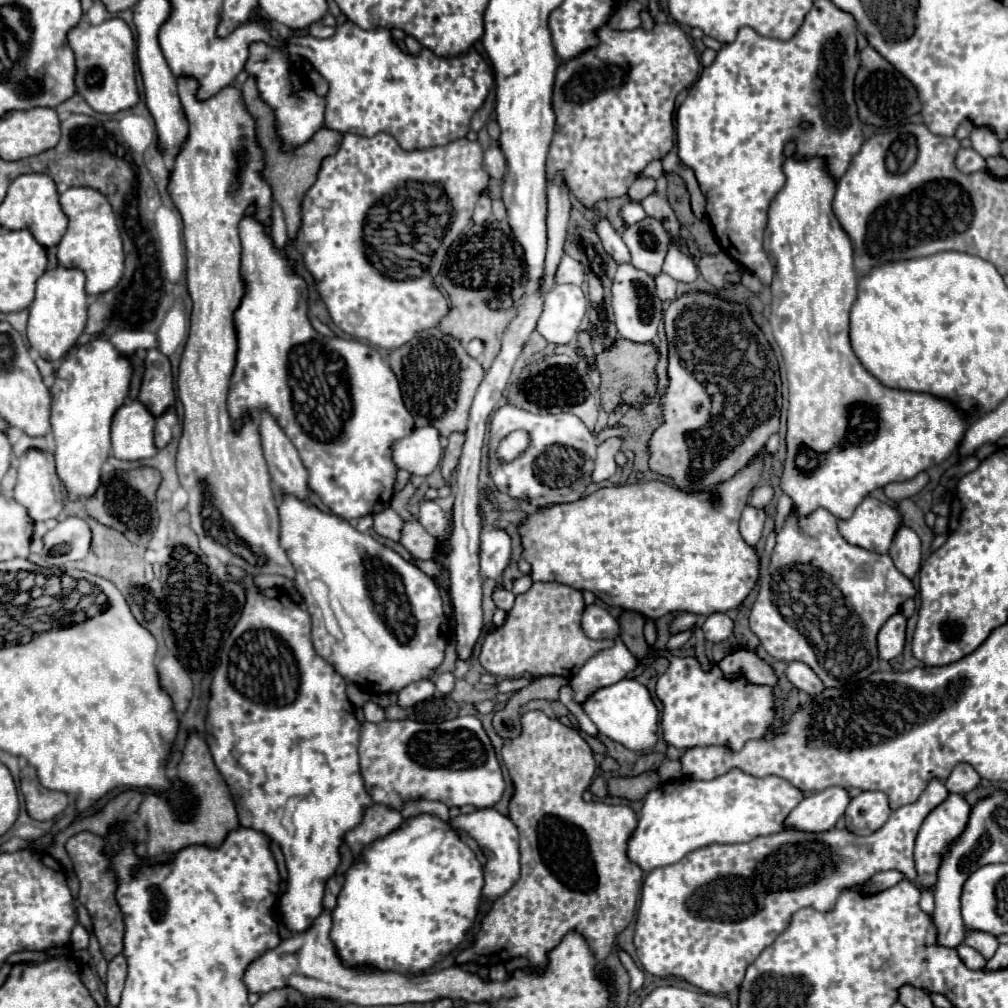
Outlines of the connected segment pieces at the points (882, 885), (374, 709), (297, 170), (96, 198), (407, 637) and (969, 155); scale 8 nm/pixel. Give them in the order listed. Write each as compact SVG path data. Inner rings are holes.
M880 871L876 873L868 883L862 885L862 891L864 893L878 893L878 891L884 891L888 887L894 887L896 883L900 883L904 879L904 875L900 871Z
M366 703L364 705L364 719L368 719L370 723L380 723L380 721L384 721L384 709L378 707L376 703Z
M248 77L246 83L242 85L242 93L244 93L244 103L246 103L248 111L256 117L258 141L266 153L266 169L264 169L266 183L272 187L274 199L284 209L288 235L294 237L298 231L298 225L300 225L300 199L306 193L306 189L316 181L316 173L320 169L322 159L328 155L334 155L338 151L342 133L328 129L328 127L320 127L320 131L316 131L316 135L312 135L312 139L308 139L308 143L304 143L304 147L296 147L296 151L280 151L280 139L276 139L276 119L272 119L272 107L268 107L268 103L264 103L264 99L260 99L260 91L256 91L256 79Z
M70 187L60 195L60 205L68 215L68 231L58 243L58 263L62 267L82 269L86 275L86 291L100 295L116 287L124 273L122 237L116 225L116 217L108 199L90 187Z
M278 495L280 515L280 545L288 553L296 569L294 587L304 595L312 615L312 643L316 653L326 659L344 679L360 685L366 693L398 693L408 683L430 679L444 659L448 641L448 621L442 609L442 597L434 581L422 573L414 563L404 561L396 551L378 543L372 535L356 531L342 517L322 511L310 501L296 499L296 495ZM320 579L328 585L330 607L336 615L338 635L332 635L322 621L322 611L310 595L308 581Z
M958 149L954 163L956 163L956 169L962 173L974 173L974 171L986 169L984 157L980 157L974 149Z

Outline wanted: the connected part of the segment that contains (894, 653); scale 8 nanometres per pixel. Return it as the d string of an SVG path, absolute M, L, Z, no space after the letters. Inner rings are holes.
M902 613L892 615L878 633L878 651L880 659L894 659L902 653L906 643L906 617Z

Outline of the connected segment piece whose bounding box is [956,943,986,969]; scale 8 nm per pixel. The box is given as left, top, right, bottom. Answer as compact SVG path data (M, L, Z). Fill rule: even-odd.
M964 943L960 947L956 947L956 949L958 949L960 959L966 963L966 967L970 967L970 969L982 969L986 965L986 959L976 949L972 949L972 947L964 945Z

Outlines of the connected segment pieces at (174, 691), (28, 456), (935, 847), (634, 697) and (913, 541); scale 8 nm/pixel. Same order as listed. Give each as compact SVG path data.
M164 657L158 661L160 687L172 697L174 711L182 715L192 697L192 681L176 657Z
M30 449L20 457L20 467L18 467L18 483L14 487L14 499L22 503L30 517L34 521L48 521L56 519L62 513L64 507L64 489L62 483L56 475L56 461L54 455L44 453L40 449Z
M950 793L948 799L944 799L944 803L940 803L938 807L934 807L928 817L924 819L918 837L916 837L916 849L914 849L914 861L916 861L916 871L918 871L918 879L916 885L920 889L928 889L936 883L936 871L942 859L944 849L964 831L966 823L968 823L968 815L970 815L970 805L966 803L966 799L962 795Z
M622 679L614 685L602 687L600 691L594 691L584 703L584 713L592 719L592 723L598 727L598 731L624 747L648 753L656 743L656 731L658 731L658 709L654 701L650 699L650 693L644 685L640 685L634 679Z
M902 525L892 541L890 547L890 557L896 565L896 569L906 575L908 579L912 579L918 569L920 569L920 559L922 559L922 547L920 547L920 539L918 535L908 529L906 525Z

